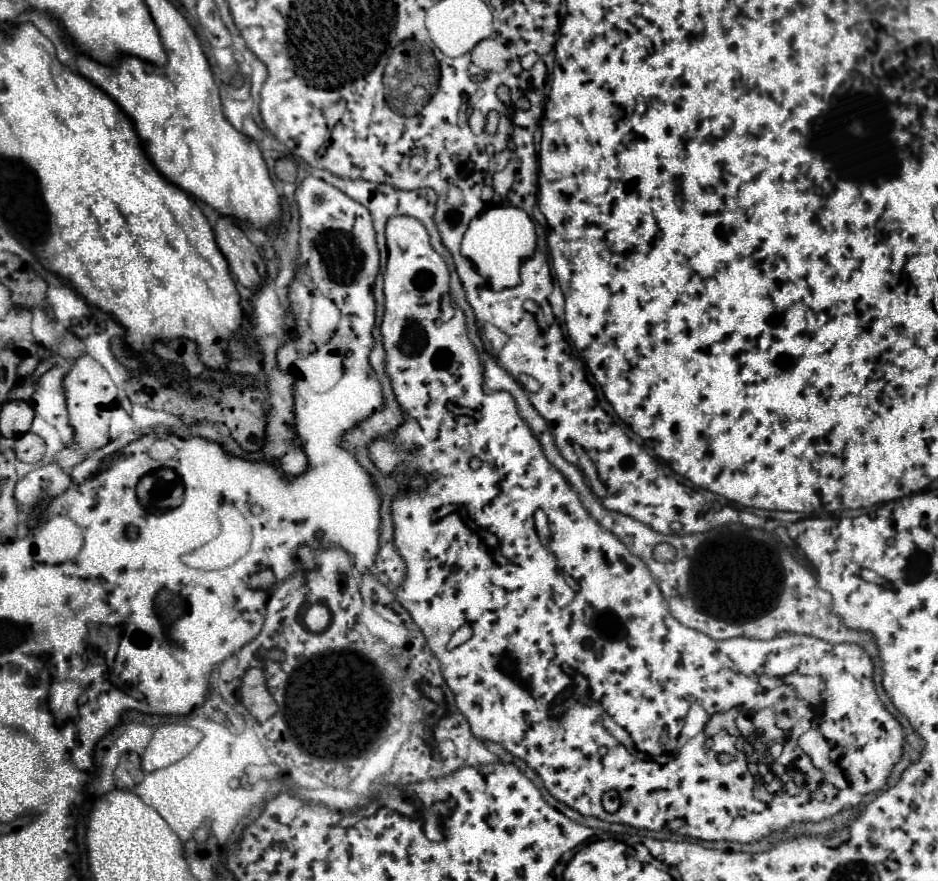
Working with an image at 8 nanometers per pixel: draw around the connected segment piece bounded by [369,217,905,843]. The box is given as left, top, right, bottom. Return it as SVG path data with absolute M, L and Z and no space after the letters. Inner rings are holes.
M391 217L391 219L389 219L389 221L387 221L387 249L388 249L388 260L387 260L387 271L385 271L385 275L383 275L383 277L385 277L385 317L383 317L383 325L381 325L381 333L383 333L383 347L385 347L385 353L387 353L387 375L389 375L389 377L391 377L391 385L393 385L393 391L395 391L395 397L397 397L397 401L399 401L399 405L401 405L401 409L403 409L403 411L405 411L405 415L407 415L407 419L405 419L405 423L403 423L403 425L401 425L401 427L399 427L399 429L397 429L397 431L395 431L395 439L393 439L393 441L389 441L389 439L377 439L377 441L373 441L373 443L371 443L371 447L369 447L369 451L371 451L371 459L373 459L373 463L375 463L375 465L377 465L377 467L379 467L379 469L381 469L381 471L383 471L383 473L387 473L387 475L389 475L389 473L395 473L395 471L409 471L409 473L425 473L425 475L429 475L429 477L431 477L431 479L429 479L429 483L427 483L427 487L425 487L425 489L421 489L421 491L419 491L419 493L409 493L409 495L403 495L403 497L397 497L397 499L395 499L395 501L393 501L393 521L395 521L395 545L397 545L397 549L399 549L399 553L401 553L401 557L403 557L403 559L405 559L405 561L407 561L407 579L405 579L405 583L403 583L403 585L401 585L401 587L399 587L399 589L397 589L397 601L399 601L399 603L401 603L401 605L403 605L403 607L405 607L405 609L407 609L407 611L409 611L409 615L411 615L411 617L413 617L413 621L415 621L415 623L417 623L417 627L419 627L419 629L421 629L421 631L423 631L423 635L425 635L425 637L427 637L427 645L429 645L429 649L431 649L431 651L433 651L433 653L435 653L435 657L437 657L437 659L439 659L439 661L441 661L441 673L442 673L442 676L443 676L443 678L444 678L444 679L445 679L445 681L447 681L447 685L449 685L449 689L451 689L451 691L453 691L453 695L455 695L455 703L457 703L457 709L459 709L459 711L461 711L461 713L463 713L463 715L465 715L465 717L467 717L467 721L469 721L469 725L471 725L471 731L473 731L473 735L475 735L475 737L477 737L477 739L479 739L479 741L493 741L493 743L499 743L499 745L503 745L503 747L505 747L505 749L507 749L507 751L509 751L509 753L511 753L511 755L513 755L513 757L517 757L517 759L523 759L523 761L525 761L525 763L527 763L527 765L529 765L529 767L531 767L531 769L535 769L535 771L537 771L537 775L539 775L539 777L541 777L541 779L543 779L543 783L545 783L545 787L547 787L547 791L549 791L549 793L551 793L551 795L553 795L553 797L555 797L555 799L557 799L557 801L563 801L563 803L565 803L565 805L569 805L569 807L571 807L571 809L575 809L575 811L579 811L579 813L581 813L581 815L593 815L593 817L597 817L597 819L603 819L603 821L609 821L609 823L623 823L623 825L631 825L631 827L635 827L635 829L651 829L651 831L661 831L661 829L663 829L663 825L665 825L665 823L667 823L667 821L673 821L673 819L683 819L683 821L684 821L684 824L683 824L683 825L682 825L682 826L681 826L681 827L680 827L680 828L679 828L679 829L678 829L678 830L676 830L676 831L674 831L674 832L675 832L675 833L678 833L678 834L680 834L680 835L683 835L683 836L689 836L689 837L695 837L695 839L705 839L705 841L737 841L737 843L753 843L753 841L759 841L759 839L763 839L763 837L767 837L767 835L769 835L769 833L773 833L773 831L779 831L779 829L785 829L785 827L789 827L789 825L793 825L793 823L803 823L803 822L819 822L819 821L825 821L825 819L829 819L829 817L833 817L833 815L837 815L837 813L839 813L839 811L843 811L843 809L849 809L849 807L857 807L857 805L859 805L859 803L861 803L861 797L863 797L863 795L865 795L865 793L869 793L869 791L881 791L881 789L883 789L883 787L885 787L885 785L887 785L887 779L889 779L889 775L891 775L891 771L893 771L893 767L895 767L895 765L897 765L897 763L899 763L899 759L901 759L901 755L903 755L903 745L905 745L905 733L903 733L903 727L901 727L901 723L899 723L899 721L897 721L897 719L895 719L895 717L893 717L893 715L891 715L891 713L889 713L889 711L887 711L887 709L885 709L885 707L883 707L883 703L881 703L881 701L879 701L879 697L877 697L877 691L875 691L875 683L874 683L874 679L873 679L873 675L874 675L874 674L875 674L875 661L871 661L871 657L869 657L869 655L867 655L867 653L865 653L865 649L863 649L863 647L861 647L861 645L851 645L851 643L843 643L843 645L835 645L835 643L827 643L827 641L823 641L823 639L815 639L815 637L811 637L811 635L798 635L798 633L787 633L787 631L785 631L785 633L779 633L779 635L777 635L777 637L775 637L775 639L751 639L751 637L731 637L731 639L711 639L711 637L707 637L707 635L705 635L705 633L701 633L701 631L697 631L697 629L689 629L689 627L687 627L687 625L681 625L681 621L679 621L679 619L675 619L675 617L673 617L673 613L671 613L671 609L670 609L670 608L669 608L669 607L667 607L667 601L665 601L665 597L663 597L663 595L661 595L661 589L659 589L659 585L657 585L657 581L655 581L655 579L653 579L653 575L651 575L651 573L649 573L649 569L647 569L647 565L645 565L645 563L643 563L643 561L641 561L641 559L639 559L639 557L635 557L635 555L633 555L633 553L631 553L631 551L629 551L629 549L627 549L627 547L625 547L625 545L623 545L623 543L621 543L621 541L619 541L619 539L617 539L617 537L615 537L615 535L613 535L613 533L609 533L609 531L607 531L607 529L601 529L601 525L599 525L599 523L595 523L595 519L593 519L593 517L591 517L591 515L589 515L589 513L587 513L587 509L585 509L585 507L583 507L583 503L581 503L581 499L579 499L579 495L577 495L577 493L575 493L575 491L573 491L573 487L571 487L571 485L569 485L569 483L567 483L567 481L565 481L565 475L563 475L563 473L561 473L561 471L557 471L557 469L555 469L555 467L551 467L551 463L549 463L549 461L547 461L547 459L545 459L545 455L543 455L543 449L541 449L541 445L539 445L539 441L537 441L537 439L535 439L535 435L533 435L533 433L531 433L531 429L529 429L529 425L527 425L527 423L525 423L525 421L523 421L523 419L521 419L521 415L519 415L519 413L517 413L517 405L515 405L515 399L513 399L513 397L511 397L511 395L509 395L509 393L507 393L507 391L495 391L495 393L487 393L487 395L485 395L485 391L483 391L483 363L481 363L481 357L479 357L479 353L477 353L477 349L475 349L475 345L473 345L473 343L471 343L471 339L469 339L469 331L467 331L467 325L465 325L465 315L463 315L463 311L461 311L461 309L457 309L457 315L455 315L455 317L453 317L453 319L451 319L451 321L447 321L447 323L439 323L439 325L437 325L437 319L439 319L439 309L441 309L441 295L443 295L443 293L449 293L449 267L447 267L447 263L445 263L445 259L443 259L443 257L441 257L441 255L439 255L439 253L437 253L437 251L435 251L435 249L433 249L433 247L431 247L431 245L429 245L429 235L427 235L427 231L425 231L425 227L423 227L423 223L421 223L421 221L417 221L417 219L411 219L411 217ZM445 403L455 403L455 405L461 405L461 407L469 407L469 409L475 409L475 411L479 411L479 417L467 417L467 415L453 415L453 413L451 413L451 411L449 411L449 409L447 409L447 405L445 405ZM443 505L463 505L463 507L465 507L465 509L467 509L467 513L469 513L469 517L471 517L471 521L475 521L475 525L479 525L479 527L485 527L485 529L487 529L487 531L491 531L491 533L493 533L493 535L495 535L495 537L497 537L497 539L499 539L499 549L501 549L501 553L503 553L503 555L505 555L505 559L507 559L507 567L499 567L499 565L495 565L495 563L493 563L493 559L491 559L491 555L489 555L489 551L487 551L487 547L485 547L485 545L483 545L483 541L481 541L481 539L479 539L479 535L478 535L478 534L477 534L477 533L476 533L476 532L475 532L475 531L471 531L471 529L469 529L469 526L468 526L468 525L465 525L465 523L464 523L464 521L461 521L461 517L460 517L460 515L459 515L459 514L458 514L458 513L449 513L449 515L447 515L447 517L443 517L443 519L435 519L435 511L437 511L437 509L441 509L441 507L443 507ZM537 509L543 509L543 511L545 511L545 513L547 513L547 517L549 517L549 527L551 527L551 543L549 543L549 547L545 547L545 545L541 545L541 541L539 541L539 537L537 537L537 531L535 531L535 525L533 525L533 513L535 513L535 511L537 511ZM563 573L569 573L569 575L571 575L571 577L573 577L573 579L575 579L575 581L577 581L577 583L579 583L579 585L581 585L581 591L579 591L579 595L581 595L581 597L583 597L583 601L585 601L585 603L583 603L583 601L579 601L579 597L577 597L577 593L575 593L575 591L573 591L573 589L571 589L571 587L567 587L567 585L565 585L565 581L563 581ZM587 605L593 605L593 607L595 607L595 609L597 609L597 611L599 611L599 613L605 613L605 611L607 611L607 613L611 613L611 619L613 619L613 621L609 621L609 623L607 623L607 621L605 621L605 633L603 633L603 631L601 631L601 629L599 629L599 627L595 627L595 625L591 625L591 623L589 623L589 621L585 621L585 607L587 607ZM463 623L471 623L471 627L473 627L473 637L471 637L471 639L469 639L469 641L467 641L467 643L463 643L463 645L461 645L461 647L457 647L457 649L453 649L453 651L447 651L447 643L449 643L449 639L451 639L451 635L453 635L453 633L455 633L455 631L457 631L457 627L461 627L461 625L463 625ZM573 645L581 645L581 663L579 663L579 665L577 665L577 671L579 671L579 673L582 673L582 674L583 674L583 675L585 675L585 677L587 677L587 679L589 679L589 689L599 689L599 693L597 693L597 695L595 695L595 703L597 703L597 705L607 705L607 713L609 713L609 717L613 717L613 721L615 721L615 723L619 723L619 725L621 725L621 727L625 727L625 729L627 729L627 731L629 731L629 733L631 733L631 737L633 737L633 739L635 739L635 745L637 745L637 749L641 749L641 755L643 755L643 757L645 757L645 759L643 759L643 760L640 760L640 759L639 759L639 755L633 755L633 753L629 753L629 751L627 751L627 749L625 749L625 745L623 745L623 743L619 743L619 741L617 741L617 739L615 739L615 737L613 737L613 735L611 735L611 733L609 733L609 731L607 731L607 729L605 729L605 725L603 725L603 723L599 723L599 721L595 721L595 717L591 717L591 715L589 715L589 713L587 713L587 711L583 711L583 713L579 713L579 707L585 707L585 705L581 705L581 703L561 703L561 705L559 705L559 699L561 699L561 697L563 697L563 699L565 699L565 689L566 689L566 688L567 688L567 687L568 687L568 686L570 686L570 685L571 685L571 683L572 683L572 678L571 678L571 677L570 677L570 676L569 676L569 675L567 675L567 673L565 673L565 672L564 672L564 670L563 670L563 667L555 667L555 657L559 657L559 653L565 653L565 651L575 651L575 649L571 649L571 647L573 647ZM760 672L761 672L761 673L763 673L763 675L769 675L769 677L783 677L783 679L785 679L785 675L791 675L791 673L797 673L797 675L807 675L807 677L823 677L823 679L825 679L825 691L823 691L823 701L825 701L825 709L823 709L823 715L821 715L821 723L819 723L819 729L821 729L821 733L823 733L823 735L825 735L825 737L827 737L827 739L829 739L829 741L837 741L837 743L839 743L839 745L837 745L837 749L833 749L833 751L831 751L831 755L833 755L833 760L834 760L834 761L836 761L836 762L838 762L838 765L839 765L839 766L840 766L840 768L841 768L841 770L842 770L842 772L843 772L843 773L844 773L844 775L845 775L845 776L846 776L846 778L847 778L847 780L848 780L848 782L849 782L849 787L847 787L847 788L846 788L846 789L841 789L841 791L837 791L837 795L835 795L835 797L833 797L833 799L825 799L825 801L821 801L821 803L817 803L817 801L815 801L815 800L811 800L811 803L809 803L809 805L807 805L807 808L805 808L805 809L801 809L801 806L800 806L800 807L795 807L795 803L794 803L794 802L793 802L793 803L792 803L792 800L791 800L791 798L787 798L787 797L786 797L786 796L783 796L783 794L782 794L782 795L775 795L775 796L774 796L774 798L773 798L773 800L772 800L772 801L771 801L771 802L770 802L770 803L761 803L761 801L760 801L760 800L757 800L757 799L755 799L755 797L753 797L753 789L755 789L755 785L757 785L757 781L755 781L755 777L753 777L753 775L751 775L751 773L750 773L750 772L749 772L749 769L748 769L748 768L747 768L747 760L746 760L746 755L745 755L745 753L744 753L744 752L740 752L740 751L738 751L738 750L737 750L737 749L736 749L736 746L735 746L735 744L736 744L736 741L737 741L737 737L735 737L735 736L732 736L732 735L730 735L730 734L729 734L729 733L728 733L728 732L727 732L727 731L726 731L726 730L725 730L725 729L723 729L723 730L721 730L721 731L722 731L722 732L719 732L719 733L717 733L717 734L716 734L716 735L715 735L715 736L714 736L714 737L712 737L712 740L713 740L713 741L714 741L714 744L713 744L713 746L712 746L712 747L711 747L711 748L709 748L709 749L707 749L707 750L705 750L705 748L704 748L704 741L703 741L703 739L702 739L702 734L701 734L701 733L697 733L697 735L695 735L695 737L691 737L691 739L687 739L687 737L683 737L683 735L681 735L681 731L683 731L683 727L685 727L685 717L687 717L687 711L689 711L689 707L691 707L691 703L699 703L699 705L701 705L701 707L705 707L705 713L707 713L707 715L709 715L709 719L710 719L710 718L711 718L711 717L712 717L712 715L713 715L713 713L723 713L723 712L726 712L726 711L729 711L729 709L731 709L731 707L737 707L737 705L739 705L739 707L741 707L741 709L743 709L743 711L757 711L757 709L758 709L758 710L760 710L760 709L763 709L763 708L766 708L766 707L772 707L772 708L774 708L774 709L775 709L775 711L776 711L776 715L777 715L777 716L778 716L778 718L776 718L776 719L777 719L777 720L776 720L776 725L777 725L777 727L778 727L778 728L780 728L780 729L782 729L782 730L783 730L783 729L784 729L784 728L787 728L787 730L790 730L790 729L791 729L791 728L793 728L793 727L794 727L794 725L796 725L796 724L798 724L798 722L799 722L799 721L800 721L800 722L801 722L801 720L800 720L800 718L801 718L801 717L802 717L802 716L800 716L800 717L799 717L799 718L797 718L797 717L796 717L796 716L794 716L794 717L793 717L793 716L792 716L792 715L789 715L789 714L783 714L783 685L781 685L781 686L779 686L779 687L777 687L777 688L775 688L775 689L773 689L773 690L769 690L769 691L767 691L767 690L765 690L765 689L761 689L761 685L759 685L759 683L758 683L758 677L759 677L759 676L761 676L761 675L762 675L762 674L759 674L759 673L760 673ZM659 741L661 741L661 743L662 743L662 744L665 744L665 743L666 743L666 742L667 742L667 741L671 741L671 743L667 743L667 745L665 745L665 751L671 751L671 749L673 749L673 747L669 747L669 745L673 745L673 743L675 743L675 741L687 741L687 743L685 743L685 745L683 745L683 747L681 747L681 749L679 749L679 753L677 753L677 757L675 757L675 759L672 759L672 760L671 760L671 761L669 761L669 762L667 762L667 763L666 763L666 764L665 764L665 765L659 765L659 764L657 764L657 763L655 763L655 761L653 761L653 759L651 759L651 757L653 757L653 755L659 755L659 753L661 753L661 749L663 749L663 745L661 745L661 743L659 743ZM841 747L843 747L843 749L847 749L847 755L845 755L845 757L843 757L843 759L839 759L839 751L841 751ZM724 753L726 753L726 754L729 754L729 753L730 753L730 754L729 754L729 755L733 755L733 754L734 754L734 755L735 755L735 757L734 757L734 758L735 758L735 759L734 759L734 760L732 760L732 761L730 761L730 762L728 762L728 763L727 763L727 761L725 761L725 757L718 757L718 756L719 756L719 755L718 755L718 754L724 754ZM611 789L615 789L615 791L617 791L617 793L619 793L619 795L621 795L621 807L619 807L619 811L615 811L615 813L607 813L607 811L605 811L605 809L603 809L603 805L601 805L601 797L603 797L603 793L605 793L605 791L611 791Z

